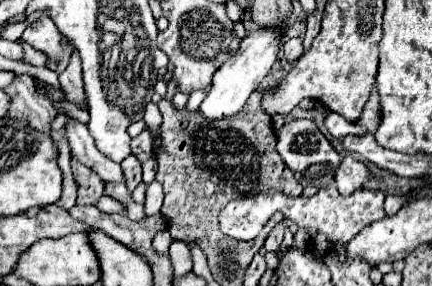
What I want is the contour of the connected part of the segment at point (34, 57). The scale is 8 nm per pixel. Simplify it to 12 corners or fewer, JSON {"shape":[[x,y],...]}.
{"shape":[[21,38],[16,41],[24,50],[23,60],[46,67],[47,57]]}

